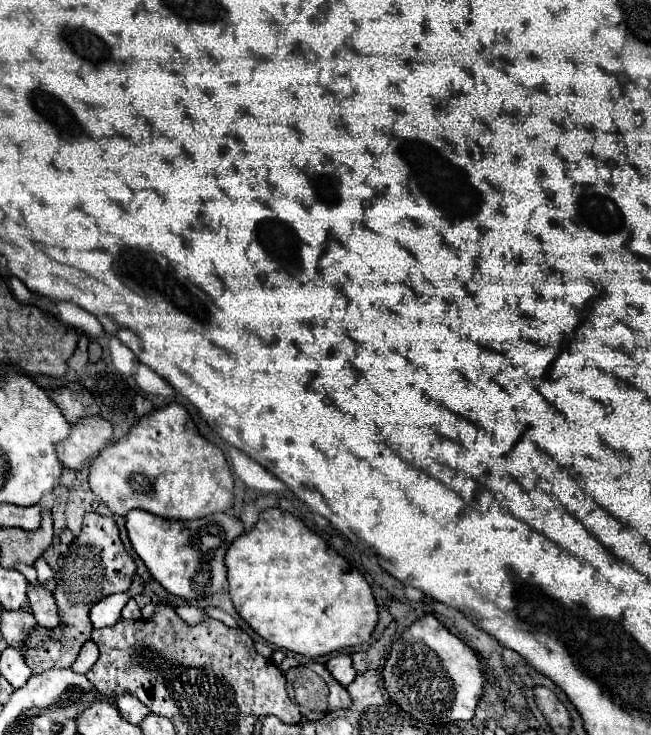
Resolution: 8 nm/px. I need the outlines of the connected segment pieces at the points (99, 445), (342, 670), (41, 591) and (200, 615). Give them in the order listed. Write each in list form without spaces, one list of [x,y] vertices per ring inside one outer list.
[[[80,418],[70,426],[70,436],[56,446],[56,454],[66,468],[80,470],[84,462],[92,460],[112,440],[112,426],[100,418]]]
[[[334,654],[326,662],[326,668],[342,686],[348,686],[356,678],[356,670],[354,670],[352,660],[350,660],[348,654]]]
[[[28,584],[28,598],[30,598],[30,610],[40,626],[56,628],[60,624],[54,596],[42,584],[38,584],[38,586]]]
[[[185,604],[176,608],[177,614],[190,625],[196,625],[206,618],[203,610],[192,604]]]

